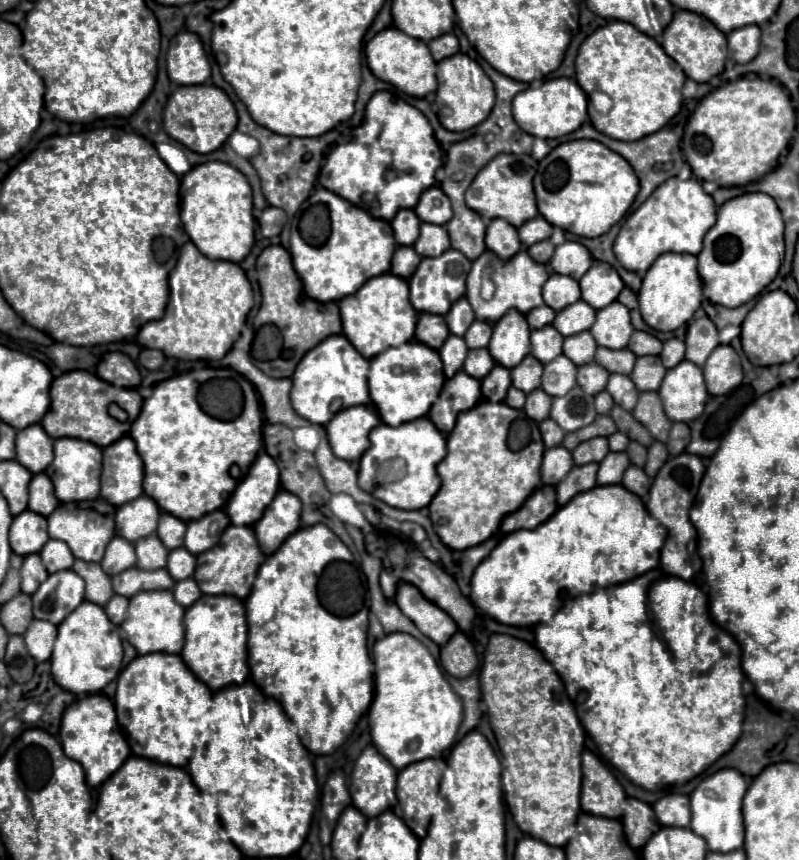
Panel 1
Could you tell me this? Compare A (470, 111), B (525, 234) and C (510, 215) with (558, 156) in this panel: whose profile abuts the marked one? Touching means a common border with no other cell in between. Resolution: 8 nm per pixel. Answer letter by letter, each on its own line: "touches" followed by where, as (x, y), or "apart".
A: apart
B: touches (545, 220)
C: touches (532, 189)

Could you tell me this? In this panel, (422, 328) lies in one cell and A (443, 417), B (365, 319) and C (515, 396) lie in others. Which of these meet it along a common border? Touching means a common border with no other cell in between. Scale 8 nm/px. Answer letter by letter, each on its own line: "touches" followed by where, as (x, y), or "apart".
A: apart
B: touches (415, 326)
C: apart

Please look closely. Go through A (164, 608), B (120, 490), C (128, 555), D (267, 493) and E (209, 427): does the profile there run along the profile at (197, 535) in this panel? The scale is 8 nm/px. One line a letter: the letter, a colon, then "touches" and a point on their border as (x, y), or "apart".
A: apart
B: apart
C: apart
D: touches (227, 516)
E: touches (204, 514)

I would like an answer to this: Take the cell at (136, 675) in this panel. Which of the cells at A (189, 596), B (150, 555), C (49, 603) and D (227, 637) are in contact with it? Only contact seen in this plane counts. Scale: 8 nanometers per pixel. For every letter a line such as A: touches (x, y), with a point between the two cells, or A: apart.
A: apart
B: apart
C: apart
D: touches (200, 681)

